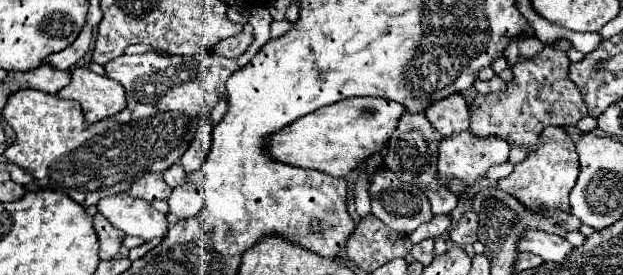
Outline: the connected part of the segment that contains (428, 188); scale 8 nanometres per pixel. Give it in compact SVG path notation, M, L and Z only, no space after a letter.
M406 111L400 117L398 129L394 131L394 135L390 139L390 147L388 147L388 155L384 157L384 165L390 171L394 171L402 181L420 185L422 191L430 197L434 215L448 215L458 205L458 199L446 187L442 187L442 177L438 177L436 155L438 155L438 143L440 141L442 141L442 135L430 125L430 121L426 121L424 113Z

